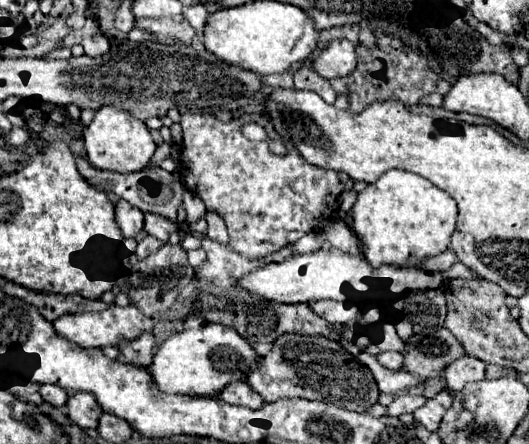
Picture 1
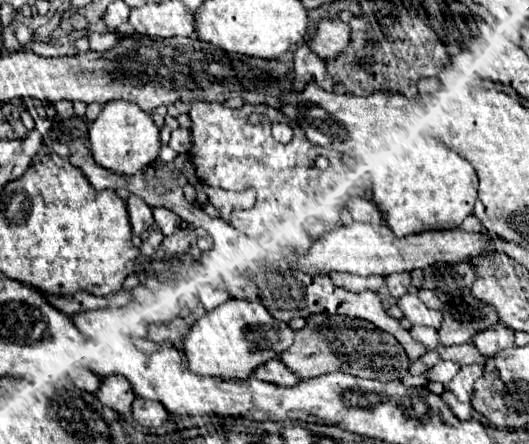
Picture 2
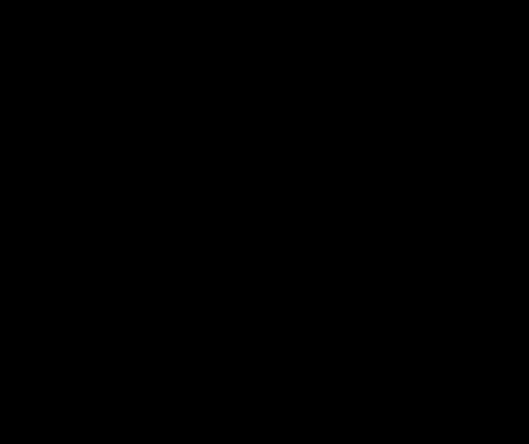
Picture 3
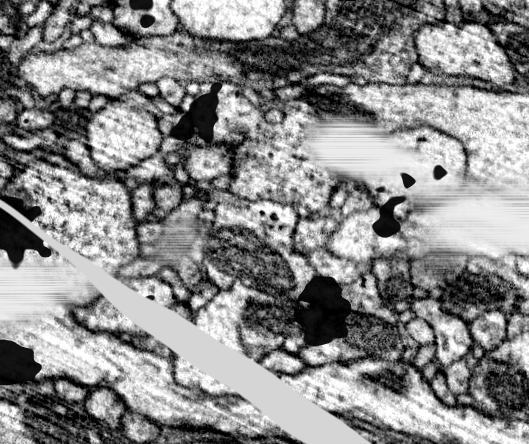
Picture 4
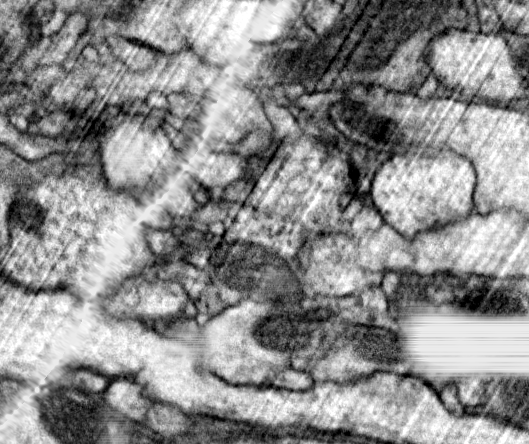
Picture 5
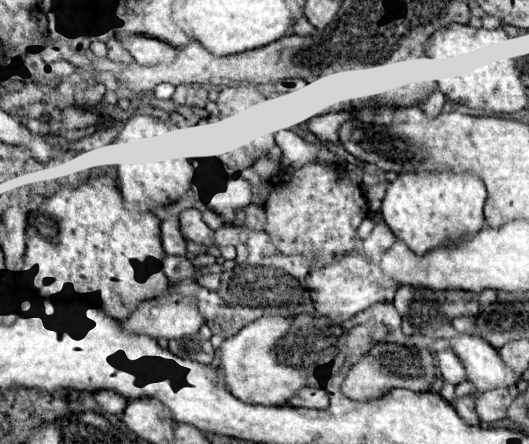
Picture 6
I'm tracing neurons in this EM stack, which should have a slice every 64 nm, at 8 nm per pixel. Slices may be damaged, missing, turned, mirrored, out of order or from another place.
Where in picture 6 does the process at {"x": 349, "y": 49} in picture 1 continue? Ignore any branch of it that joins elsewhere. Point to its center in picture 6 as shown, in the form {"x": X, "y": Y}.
{"x": 320, "y": 9}

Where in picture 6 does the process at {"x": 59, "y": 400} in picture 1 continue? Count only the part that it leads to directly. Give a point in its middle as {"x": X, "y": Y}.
{"x": 113, "y": 402}

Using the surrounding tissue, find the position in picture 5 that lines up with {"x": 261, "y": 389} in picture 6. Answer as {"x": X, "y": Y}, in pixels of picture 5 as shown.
{"x": 245, "y": 370}

